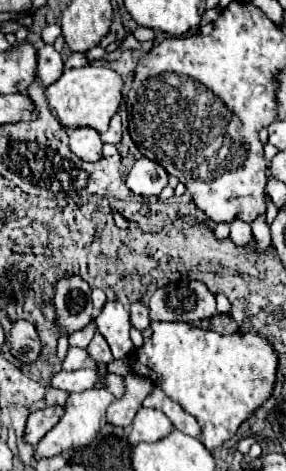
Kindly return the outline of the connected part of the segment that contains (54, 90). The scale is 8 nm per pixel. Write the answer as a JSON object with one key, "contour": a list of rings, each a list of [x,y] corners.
{"contour":[[[85,65],[79,69],[67,69],[63,75],[45,89],[45,97],[53,117],[65,129],[93,127],[99,133],[105,133],[111,117],[117,113],[121,103],[121,77],[101,65]]]}

